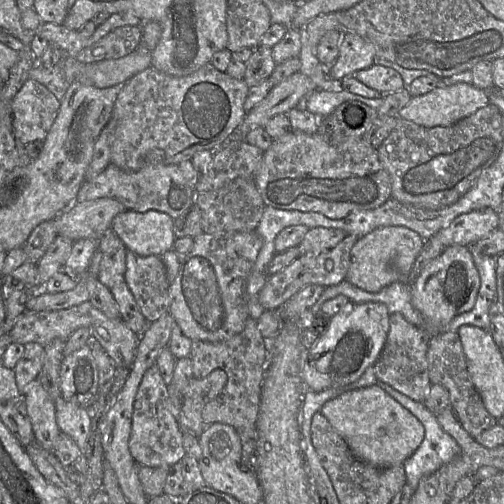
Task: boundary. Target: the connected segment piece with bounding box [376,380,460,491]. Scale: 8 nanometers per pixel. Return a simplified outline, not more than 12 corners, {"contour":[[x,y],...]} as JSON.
{"contour":[[382,381],[376,385],[424,426],[422,443],[403,464],[415,491],[423,477],[459,454],[457,442],[424,403]]}

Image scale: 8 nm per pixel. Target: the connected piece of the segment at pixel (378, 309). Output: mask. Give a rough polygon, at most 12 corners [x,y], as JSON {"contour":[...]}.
{"contour":[[353,303],[309,354],[306,389],[358,380],[380,356],[390,313]]}

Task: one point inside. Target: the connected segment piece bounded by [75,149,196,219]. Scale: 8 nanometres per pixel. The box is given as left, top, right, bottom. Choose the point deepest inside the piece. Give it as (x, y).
(156, 186)

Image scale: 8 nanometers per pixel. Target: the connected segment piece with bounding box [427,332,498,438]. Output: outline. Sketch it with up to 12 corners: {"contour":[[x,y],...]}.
{"contour":[[458,333],[430,338],[431,383],[470,436],[497,424],[471,380]]}

